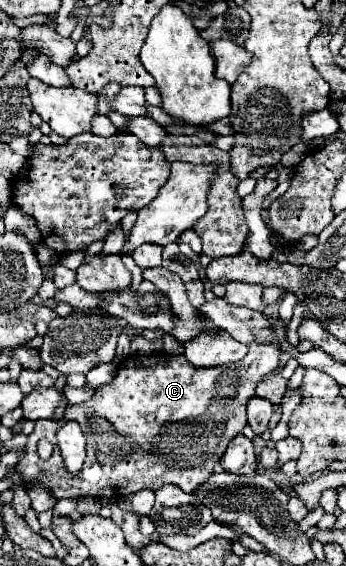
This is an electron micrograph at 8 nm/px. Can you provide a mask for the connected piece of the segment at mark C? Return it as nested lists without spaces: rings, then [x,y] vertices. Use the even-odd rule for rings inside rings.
[[[250,343],[250,351],[244,359],[232,365],[218,365],[216,369],[192,369],[184,355],[168,357],[168,353],[158,355],[130,355],[118,367],[116,377],[100,387],[90,401],[68,405],[66,421],[76,421],[88,441],[88,455],[84,467],[78,475],[66,471],[60,457],[60,449],[54,447],[54,453],[48,461],[38,459],[36,441],[46,437],[56,443],[58,423],[52,419],[38,421],[34,433],[28,435],[26,455],[18,463],[18,473],[26,483],[42,483],[50,489],[56,499],[74,499],[74,497],[108,497],[120,499],[122,495],[138,493],[140,489],[160,489],[164,485],[176,485],[186,493],[198,489],[212,475],[214,465],[224,455],[228,443],[242,433],[246,425],[246,405],[254,397],[256,385],[270,373],[278,369],[280,349],[276,345]],[[172,425],[192,425],[204,441],[200,449],[200,465],[164,465],[164,457],[156,453],[156,437],[162,437],[164,431],[172,431]],[[120,437],[132,437],[132,443],[120,443]]]

